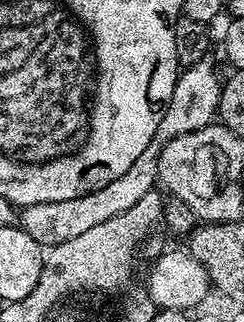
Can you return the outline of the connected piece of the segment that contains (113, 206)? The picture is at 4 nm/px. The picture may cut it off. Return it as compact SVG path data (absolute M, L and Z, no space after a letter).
M211 60L194 62L180 73L177 84L173 88L173 100L169 100L169 108L165 108L165 116L161 116L161 124L157 124L155 141L133 160L133 168L125 172L125 176L117 176L113 184L105 184L105 188L97 188L97 192L77 196L77 200L59 200L53 204L35 204L24 206L21 210L19 222L21 229L33 236L40 246L50 248L61 244L65 240L73 240L73 236L81 236L94 228L96 224L105 224L105 220L113 220L121 212L133 208L141 196L156 189L158 179L158 158L160 144L167 143L183 133L197 132L214 123L219 108L219 91L221 77L215 71Z

